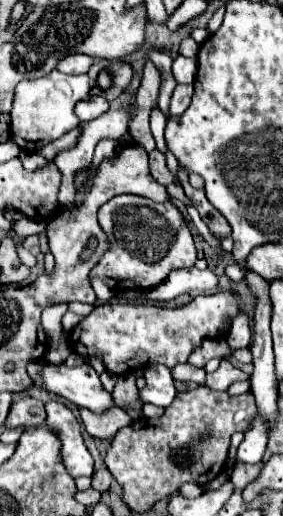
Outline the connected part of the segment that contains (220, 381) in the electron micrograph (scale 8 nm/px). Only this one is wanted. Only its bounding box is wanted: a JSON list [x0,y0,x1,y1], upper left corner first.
[206,359,248,391]

